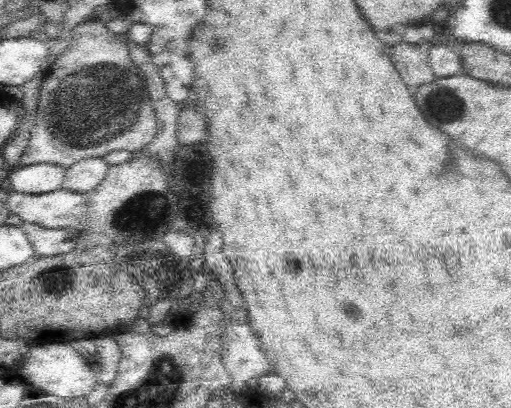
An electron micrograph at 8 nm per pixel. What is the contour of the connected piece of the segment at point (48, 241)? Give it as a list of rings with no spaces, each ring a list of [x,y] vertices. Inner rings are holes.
[[[23,222],[21,228],[28,236],[36,256],[62,255],[62,253],[73,251],[76,247],[78,232],[74,228],[48,229],[26,222]]]

